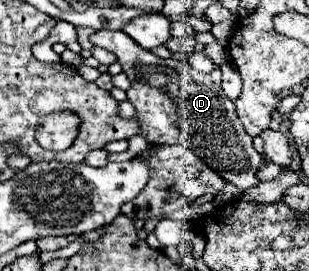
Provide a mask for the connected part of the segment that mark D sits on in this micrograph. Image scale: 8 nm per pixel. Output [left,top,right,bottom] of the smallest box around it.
[90,29,262,191]

